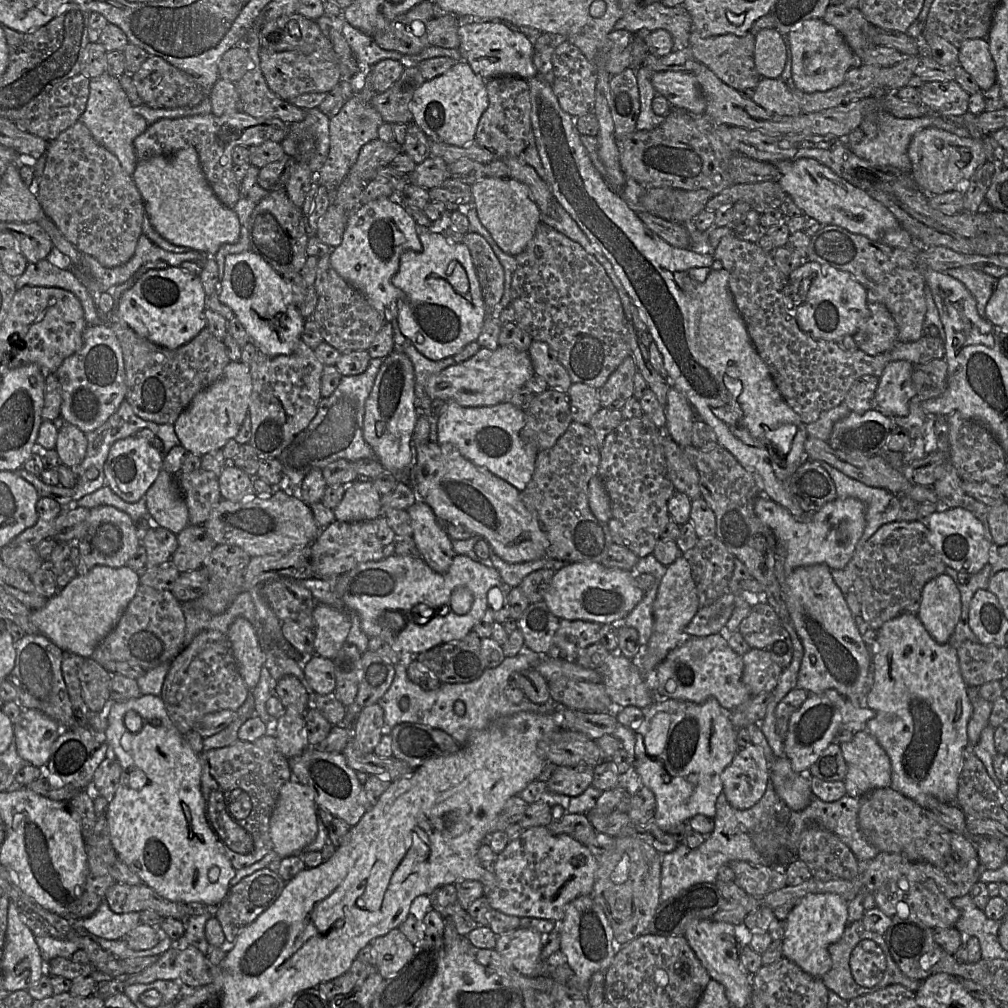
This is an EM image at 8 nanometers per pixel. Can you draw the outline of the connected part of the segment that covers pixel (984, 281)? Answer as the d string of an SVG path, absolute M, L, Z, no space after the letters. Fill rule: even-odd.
M971 267L950 268L944 273L959 280L968 289L976 300L978 314L985 318L985 308L997 279Z

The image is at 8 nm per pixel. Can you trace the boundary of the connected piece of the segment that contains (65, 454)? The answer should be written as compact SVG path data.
M65 423L58 430L55 450L62 464L69 467L79 465L86 456L87 446L86 434L78 427Z

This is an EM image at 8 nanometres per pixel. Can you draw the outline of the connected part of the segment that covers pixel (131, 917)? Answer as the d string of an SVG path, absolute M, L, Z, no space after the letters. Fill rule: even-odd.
M104 898L96 912L90 917L74 919L67 916L75 926L106 940L119 940L141 924L139 912L117 914L113 912Z

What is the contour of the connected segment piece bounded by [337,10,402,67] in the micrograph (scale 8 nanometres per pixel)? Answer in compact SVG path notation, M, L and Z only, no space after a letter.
M343 10L337 18L342 21L341 33L360 65L372 67L384 59L401 60L402 54L382 49L370 35L361 32L346 22L343 18Z

